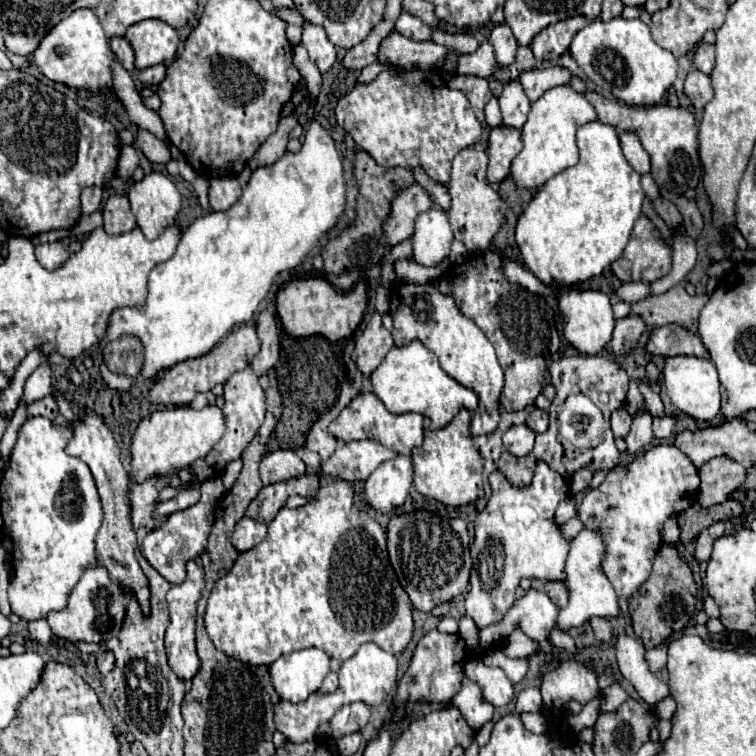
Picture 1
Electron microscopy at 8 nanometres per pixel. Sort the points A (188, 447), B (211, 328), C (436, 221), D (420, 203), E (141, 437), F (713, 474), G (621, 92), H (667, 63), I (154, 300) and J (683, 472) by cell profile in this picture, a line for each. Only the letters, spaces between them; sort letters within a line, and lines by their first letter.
A E
B I
C
D
F
G H
J

